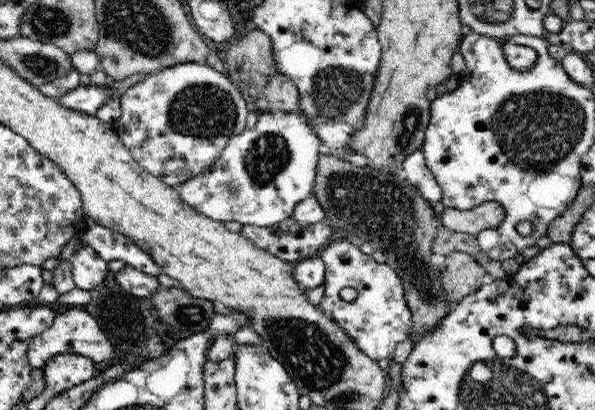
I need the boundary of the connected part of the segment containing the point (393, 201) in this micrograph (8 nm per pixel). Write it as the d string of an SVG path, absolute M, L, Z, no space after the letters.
M320 156L317 161L317 173L314 181L314 195L325 212L325 218L339 236L360 237L361 242L368 242L373 250L381 251L386 256L386 264L396 270L402 279L405 299L413 310L413 324L409 329L412 343L422 337L422 333L434 329L442 319L451 312L454 305L449 301L443 290L442 275L439 267L432 264L433 245L441 223L436 217L432 204L417 195L416 188L407 180L394 180L392 175L378 169L366 167L365 164L354 162L350 158Z

